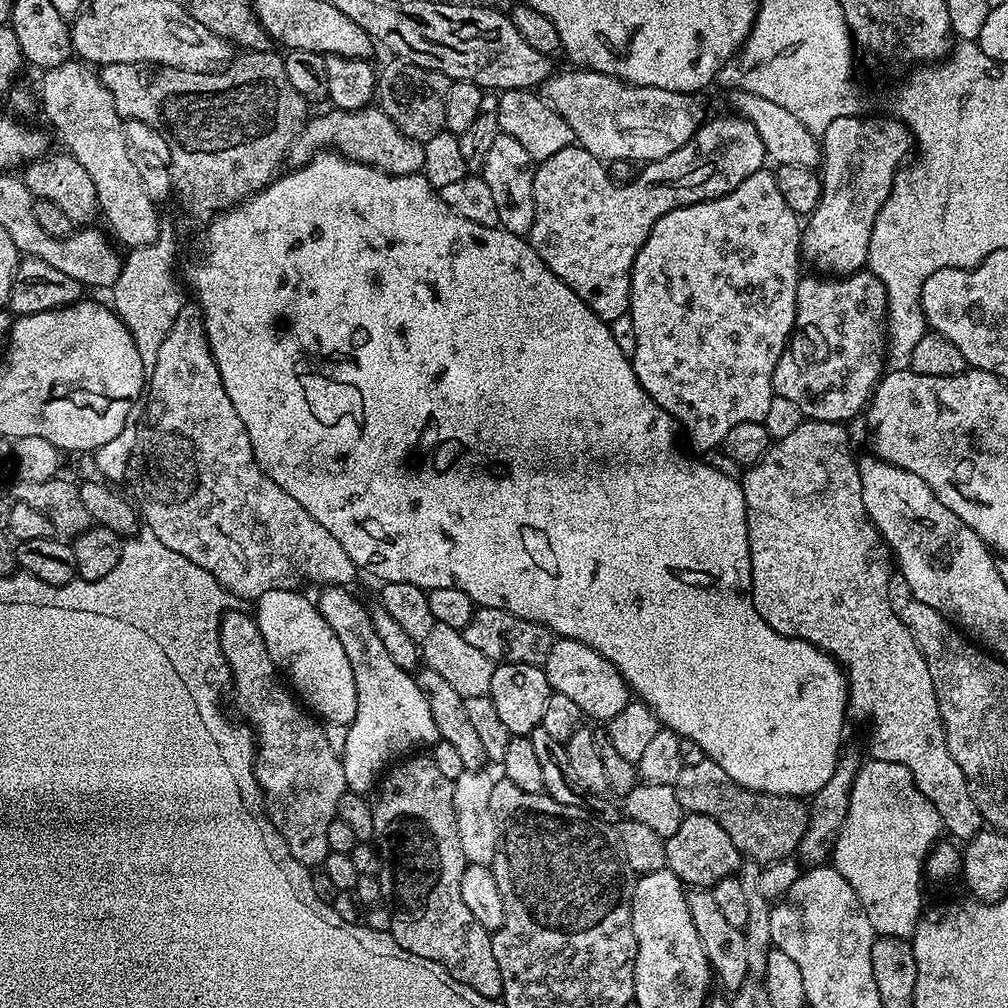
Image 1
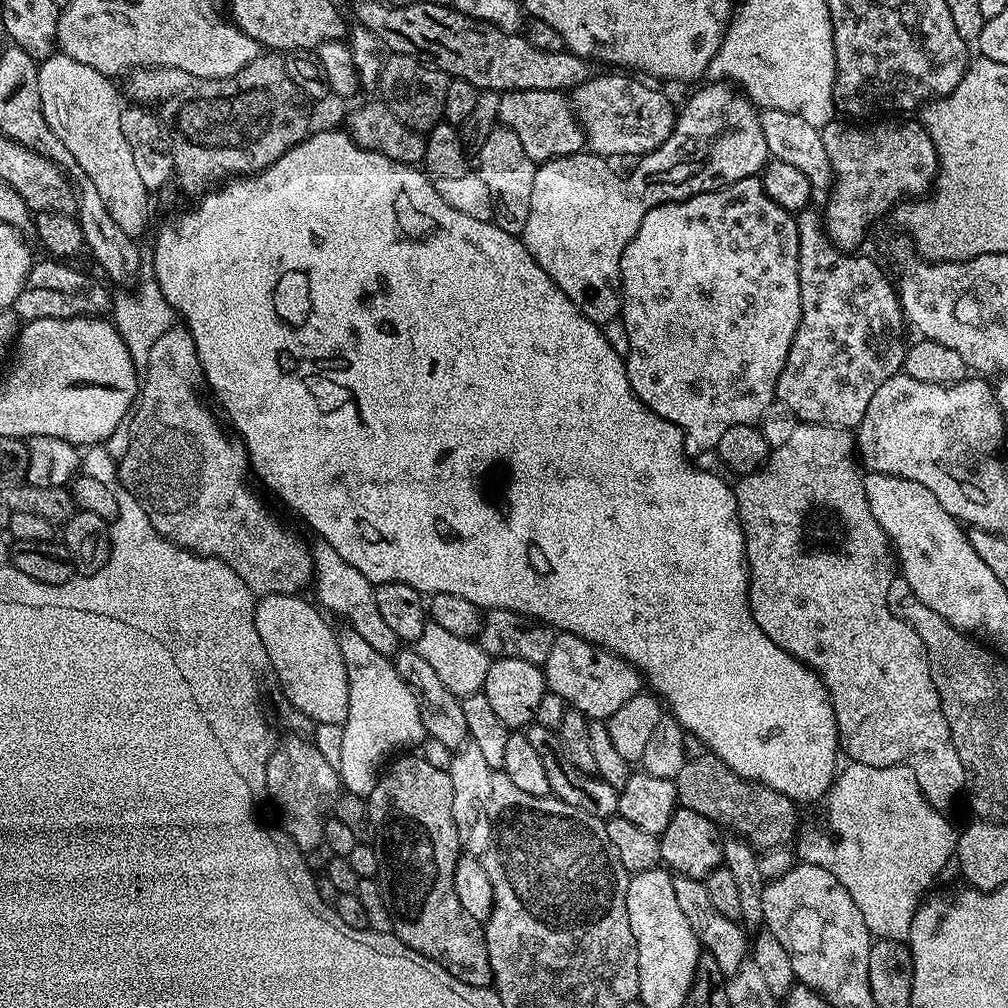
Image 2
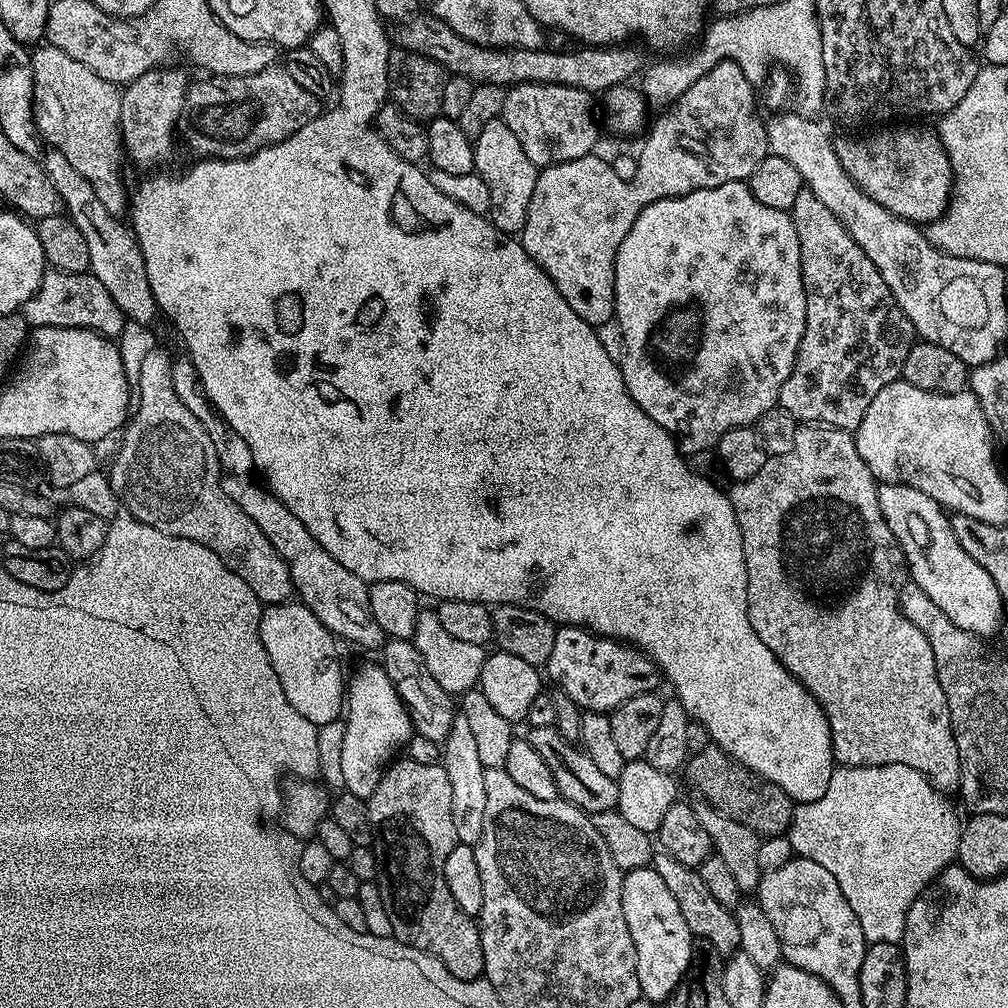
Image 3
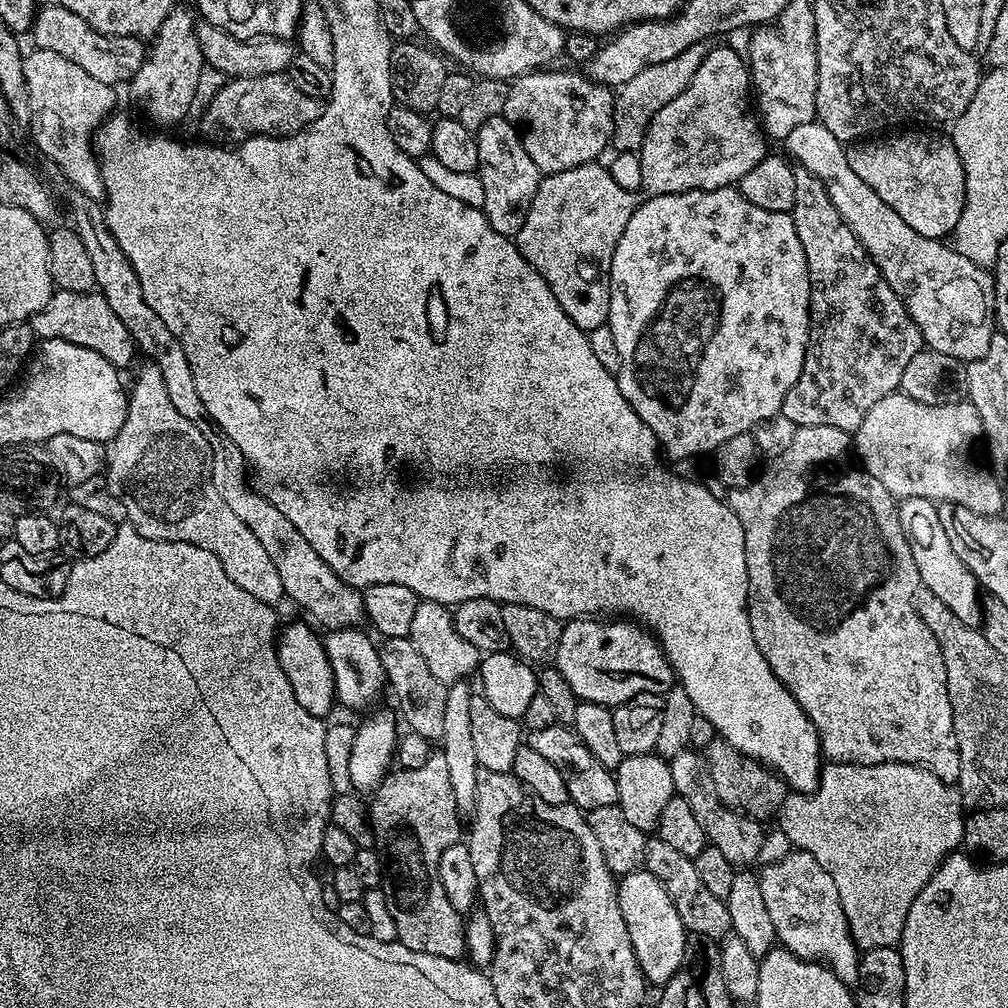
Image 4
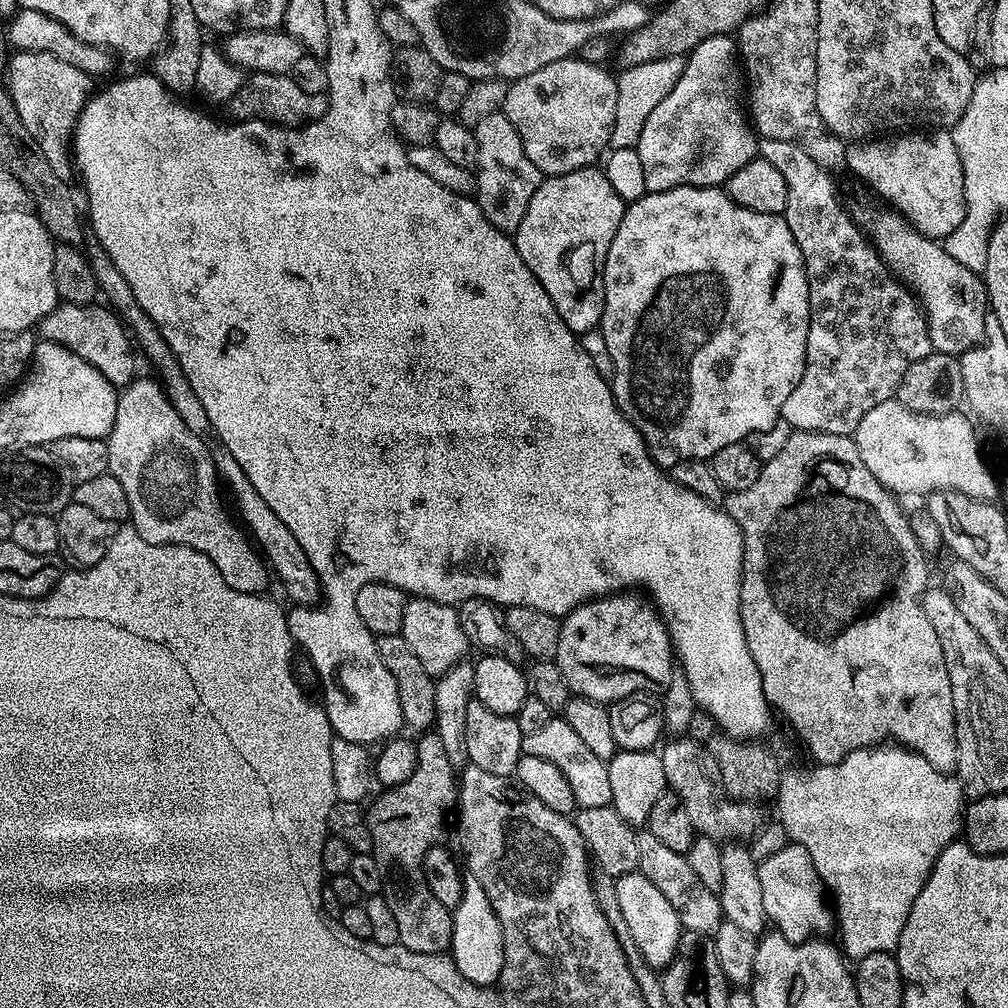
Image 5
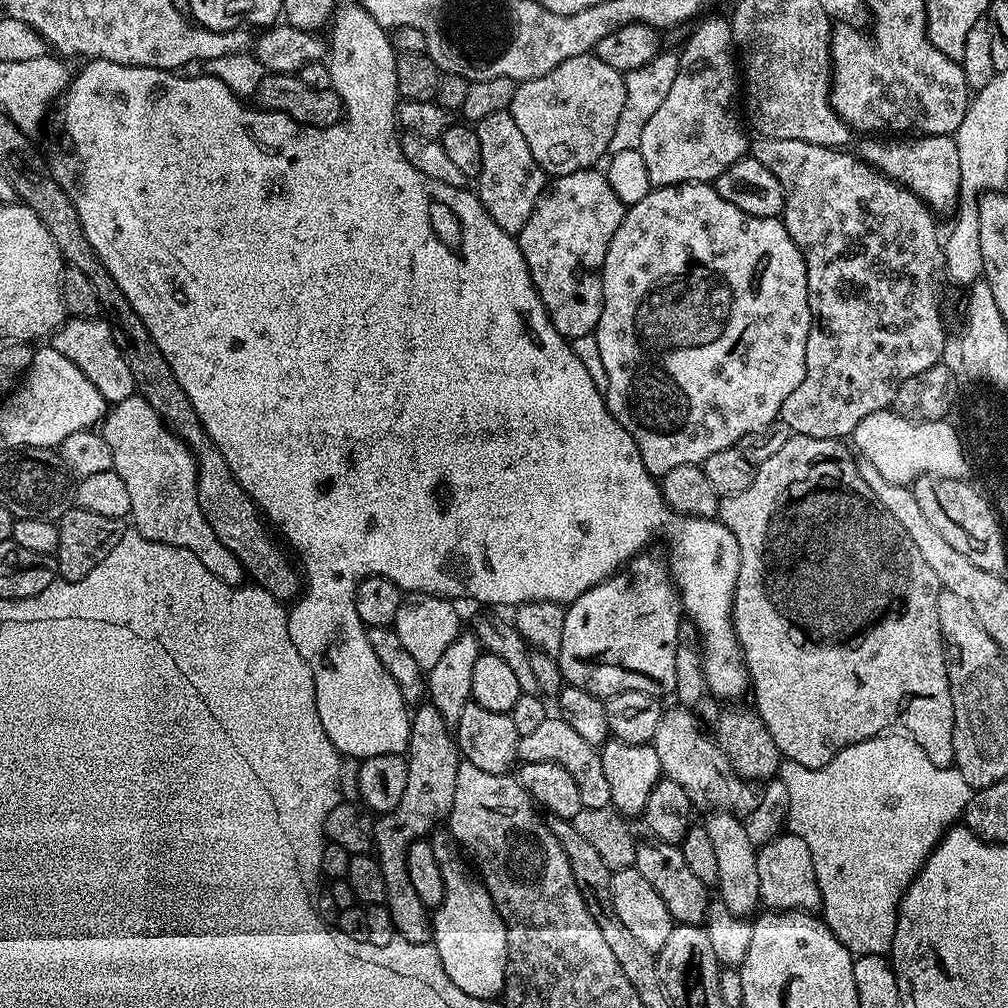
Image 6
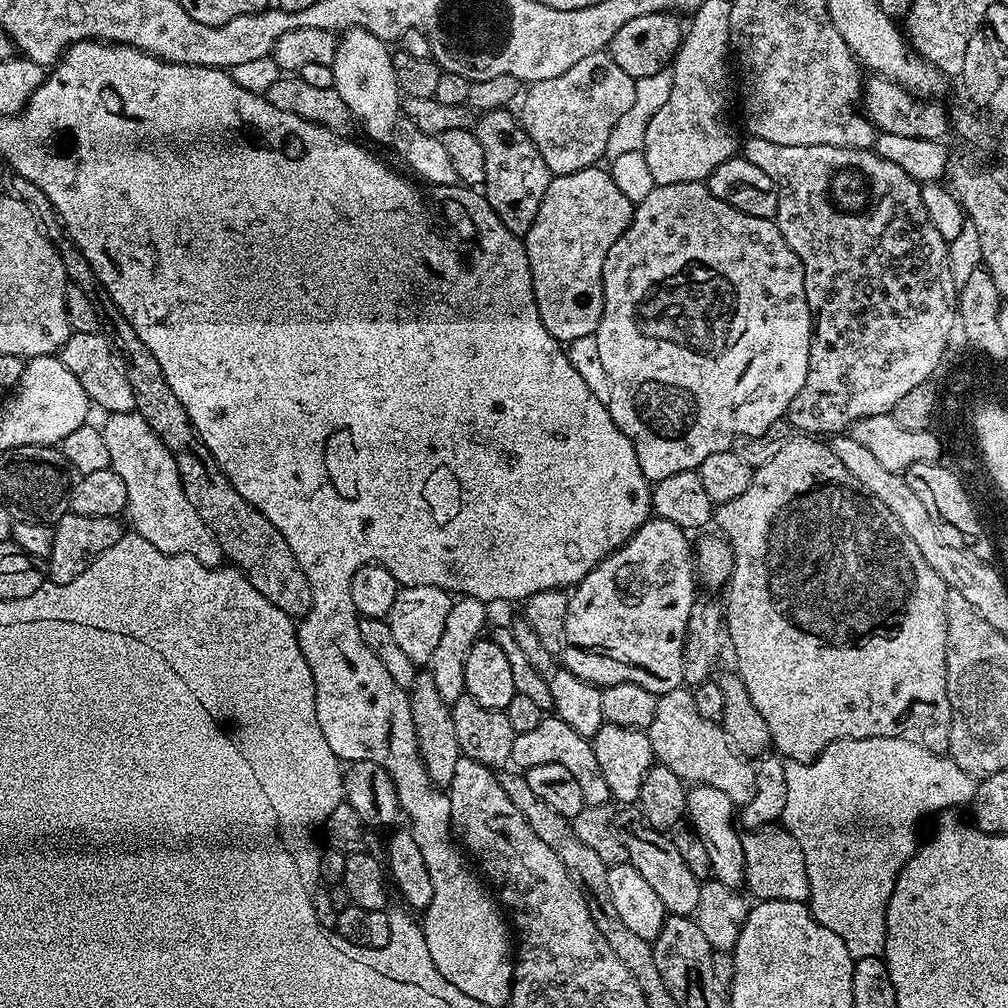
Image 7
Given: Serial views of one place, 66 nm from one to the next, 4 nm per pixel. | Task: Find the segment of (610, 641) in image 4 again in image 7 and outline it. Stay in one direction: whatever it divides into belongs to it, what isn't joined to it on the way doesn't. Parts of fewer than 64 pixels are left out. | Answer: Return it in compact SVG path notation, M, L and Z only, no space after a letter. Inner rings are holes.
M649 518L626 543L616 549L616 551L611 552L598 567L590 570L586 574L586 578L582 578L579 584L571 589L568 597L568 609L566 610L566 646L562 653L562 667L564 669L570 674L578 674L578 678L582 678L600 688L609 688L622 682L632 682L634 686L642 686L642 690L650 690L658 698L684 684L682 650L684 649L686 628L690 622L692 607L698 603L698 595L696 596L698 577L694 559L694 544L693 541L688 541L688 536L689 533L683 528L674 526L674 522L666 522L659 518Z

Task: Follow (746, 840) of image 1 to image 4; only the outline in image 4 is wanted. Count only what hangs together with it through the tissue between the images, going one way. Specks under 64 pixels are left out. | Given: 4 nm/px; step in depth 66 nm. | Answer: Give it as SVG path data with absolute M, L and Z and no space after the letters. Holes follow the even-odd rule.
M719 738L710 742L706 749L706 776L712 791L726 807L761 822L768 822L771 816L773 819L779 813L784 805L784 798L790 791L779 772L774 772L765 764L734 750L730 742Z

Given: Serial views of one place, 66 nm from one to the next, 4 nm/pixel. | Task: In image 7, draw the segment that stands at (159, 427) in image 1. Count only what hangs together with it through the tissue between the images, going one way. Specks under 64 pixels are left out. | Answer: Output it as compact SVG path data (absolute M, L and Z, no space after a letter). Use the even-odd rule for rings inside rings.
M114 412L103 417L102 431L106 438L106 451L110 454L110 468L126 485L126 517L131 531L137 532L150 546L162 554L186 554L198 558L202 566L219 568L225 563L224 552L214 534L198 518L198 510L190 506L186 490L180 481L178 466L170 450L150 430L146 418L135 412Z

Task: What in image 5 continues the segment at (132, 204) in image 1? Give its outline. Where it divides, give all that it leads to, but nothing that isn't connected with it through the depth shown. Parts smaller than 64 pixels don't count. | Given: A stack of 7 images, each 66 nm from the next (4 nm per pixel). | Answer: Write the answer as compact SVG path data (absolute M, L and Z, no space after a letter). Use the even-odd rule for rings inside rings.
M17 51L9 59L6 71L6 87L18 110L18 118L22 118L22 126L26 126L30 138L36 140L54 174L67 177L68 171L71 173L74 168L70 145L74 140L80 111L94 91L93 77L78 70L78 66L70 66L70 62L62 62L62 58L54 58L54 54L49 52Z

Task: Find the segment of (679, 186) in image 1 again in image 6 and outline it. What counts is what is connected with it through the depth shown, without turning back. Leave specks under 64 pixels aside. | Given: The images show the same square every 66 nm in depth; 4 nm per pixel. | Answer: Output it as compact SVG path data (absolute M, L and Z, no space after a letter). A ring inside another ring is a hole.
M712 16L704 20L692 32L692 37L684 44L684 52L679 53L680 69L674 78L674 86L666 94L662 106L646 122L646 130L642 130L642 142L639 150L642 158L646 158L646 170L650 174L650 182L658 188L671 184L707 184L714 182L726 166L734 166L749 151L749 137L744 137L732 107L738 100L738 64L734 59L732 43L732 25L727 19ZM584 168L581 172L555 177L540 195L539 202L530 214L530 222L522 226L518 237L518 255L526 258L530 278L546 306L550 322L554 322L554 330L558 330L558 334L569 341L595 333L604 305L600 274L604 270L610 238L614 238L614 230L618 230L625 211L626 205L618 198L618 194L614 194L614 190L610 190L607 175L600 170Z

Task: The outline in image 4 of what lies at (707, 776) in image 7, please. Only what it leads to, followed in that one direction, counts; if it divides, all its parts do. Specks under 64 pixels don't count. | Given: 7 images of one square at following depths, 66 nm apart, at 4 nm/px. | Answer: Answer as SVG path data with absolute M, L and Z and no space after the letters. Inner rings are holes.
M685 750L671 757L670 774L674 778L674 790L676 795L682 797L690 810L694 810L694 818L698 818L702 830L708 835L708 844L713 848L722 850L726 854L726 862L730 862L737 870L747 869L758 861L758 849L762 847L762 838L766 828L763 823L749 816L743 816L733 808L728 808L703 779L699 780L692 772L703 773L706 768L706 760L699 751Z

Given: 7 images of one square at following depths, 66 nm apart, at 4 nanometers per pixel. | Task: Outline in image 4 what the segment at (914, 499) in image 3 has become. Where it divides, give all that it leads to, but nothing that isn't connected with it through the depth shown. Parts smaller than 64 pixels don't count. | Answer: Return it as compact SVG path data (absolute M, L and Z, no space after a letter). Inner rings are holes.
M906 496L899 501L896 509L902 530L910 542L914 554L914 566L918 566L920 583L945 603L950 614L963 624L979 625L982 620L982 589L980 583L970 574L968 567L954 554L950 538L946 538L946 529L942 527L940 509L926 498Z

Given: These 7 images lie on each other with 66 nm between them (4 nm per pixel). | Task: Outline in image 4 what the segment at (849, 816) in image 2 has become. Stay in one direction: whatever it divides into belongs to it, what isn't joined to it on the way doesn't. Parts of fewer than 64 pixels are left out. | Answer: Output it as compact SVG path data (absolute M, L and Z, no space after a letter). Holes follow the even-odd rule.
M834 764L820 773L820 785L812 792L789 791L779 810L779 831L790 838L793 849L814 857L834 878L842 910L856 947L895 948L906 926L906 914L914 898L930 882L938 866L964 842L966 809L959 787L942 782L916 764Z

